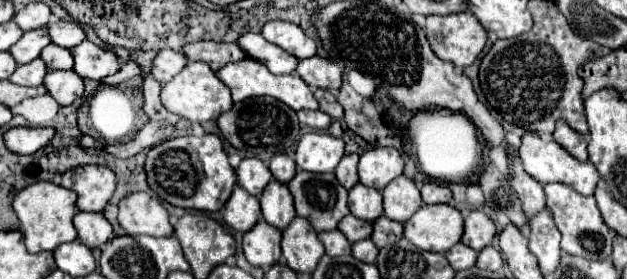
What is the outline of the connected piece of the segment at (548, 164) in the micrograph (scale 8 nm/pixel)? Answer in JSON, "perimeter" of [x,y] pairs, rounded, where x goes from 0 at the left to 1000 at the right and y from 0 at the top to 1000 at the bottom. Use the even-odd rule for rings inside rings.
{"perimeter":[[[839,473],[833,487],[833,516],[829,516],[829,573],[836,609],[858,645],[861,659],[874,659],[874,652],[893,652],[893,659],[906,659],[912,667],[919,688],[941,703],[947,695],[947,674],[957,645],[957,624],[951,609],[951,595],[944,595],[941,581],[925,581],[919,566],[912,566],[890,509],[884,502],[864,502],[858,480],[852,473]]]}

